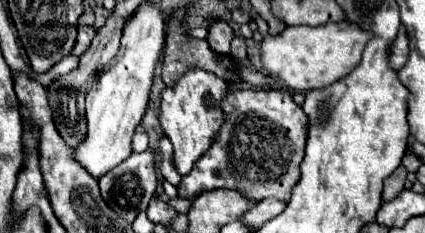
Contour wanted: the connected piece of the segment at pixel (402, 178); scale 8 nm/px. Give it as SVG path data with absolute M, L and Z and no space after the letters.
M400 166L398 170L394 170L386 180L384 180L384 192L382 192L382 198L384 200L392 200L396 198L402 190L404 190L404 182L406 182L406 168Z

